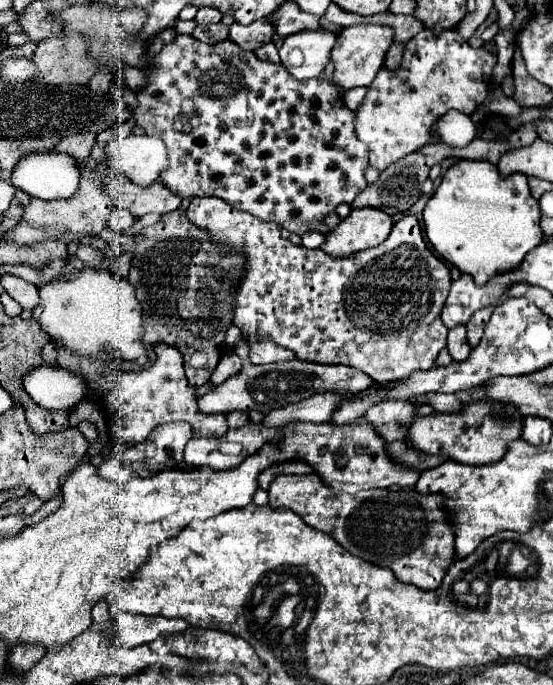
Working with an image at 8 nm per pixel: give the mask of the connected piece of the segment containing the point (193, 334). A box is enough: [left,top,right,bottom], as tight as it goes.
[128,209,244,387]

